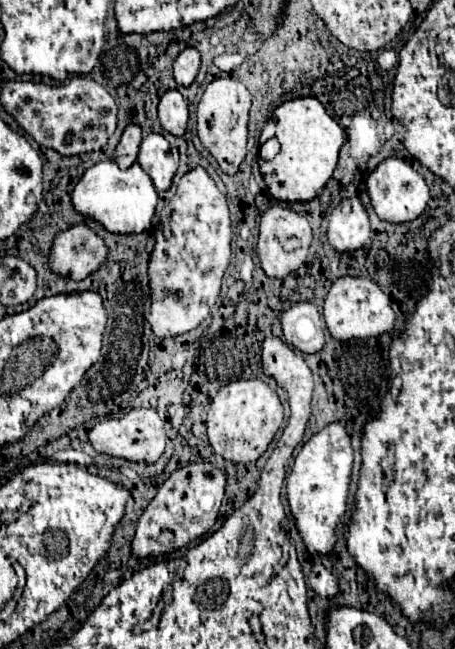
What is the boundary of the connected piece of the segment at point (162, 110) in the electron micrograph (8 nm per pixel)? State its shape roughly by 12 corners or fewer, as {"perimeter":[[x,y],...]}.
{"perimeter":[[177,90],[159,100],[159,122],[183,136],[189,120],[187,102]]}

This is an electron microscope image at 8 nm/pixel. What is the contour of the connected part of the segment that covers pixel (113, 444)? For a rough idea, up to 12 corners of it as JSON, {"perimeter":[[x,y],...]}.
{"perimeter":[[155,408],[103,420],[89,432],[97,452],[155,462],[165,428]]}

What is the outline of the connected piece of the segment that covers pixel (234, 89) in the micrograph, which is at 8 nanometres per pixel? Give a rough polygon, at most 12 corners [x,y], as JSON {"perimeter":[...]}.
{"perimeter":[[213,80],[197,106],[197,132],[221,170],[247,152],[251,94]]}

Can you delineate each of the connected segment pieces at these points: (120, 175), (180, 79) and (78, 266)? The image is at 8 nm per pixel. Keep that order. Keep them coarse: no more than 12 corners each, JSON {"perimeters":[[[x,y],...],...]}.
{"perimeters":[[[135,162],[89,168],[73,206],[115,234],[151,226],[157,192]],[[185,48],[173,62],[175,82],[189,86],[199,72],[199,52]],[[87,222],[59,232],[49,270],[77,282],[97,272],[109,248]]]}

